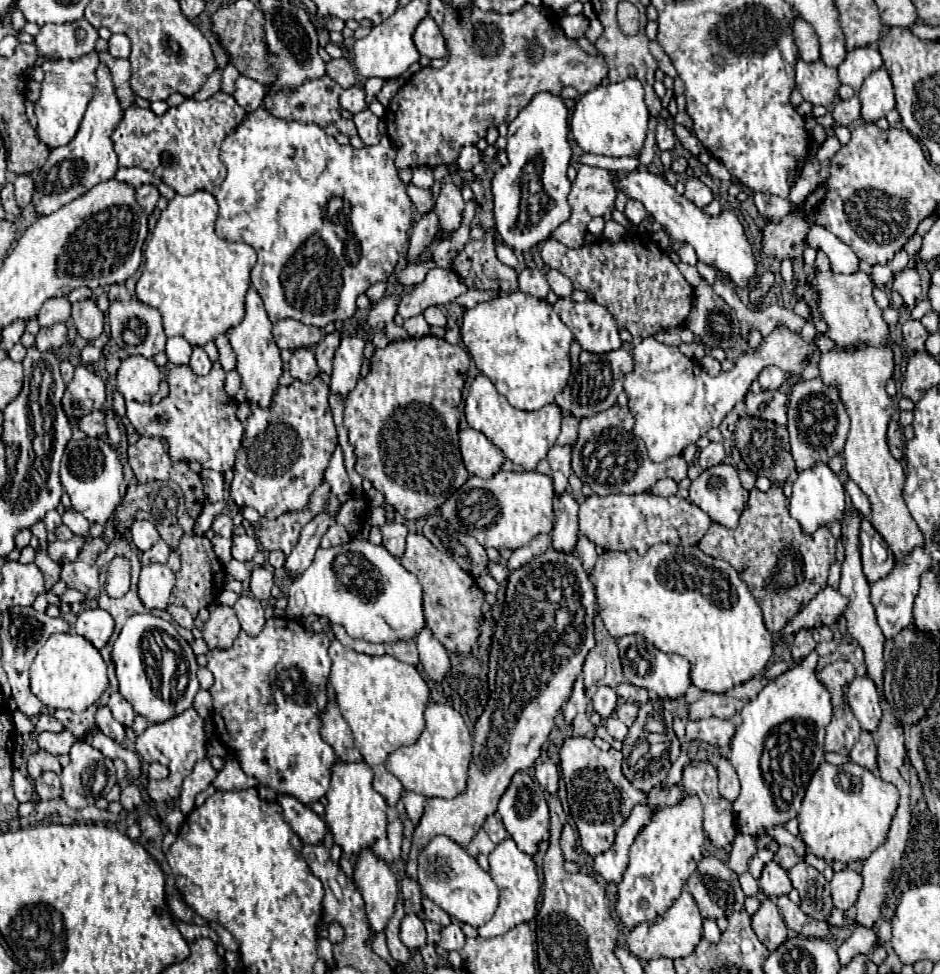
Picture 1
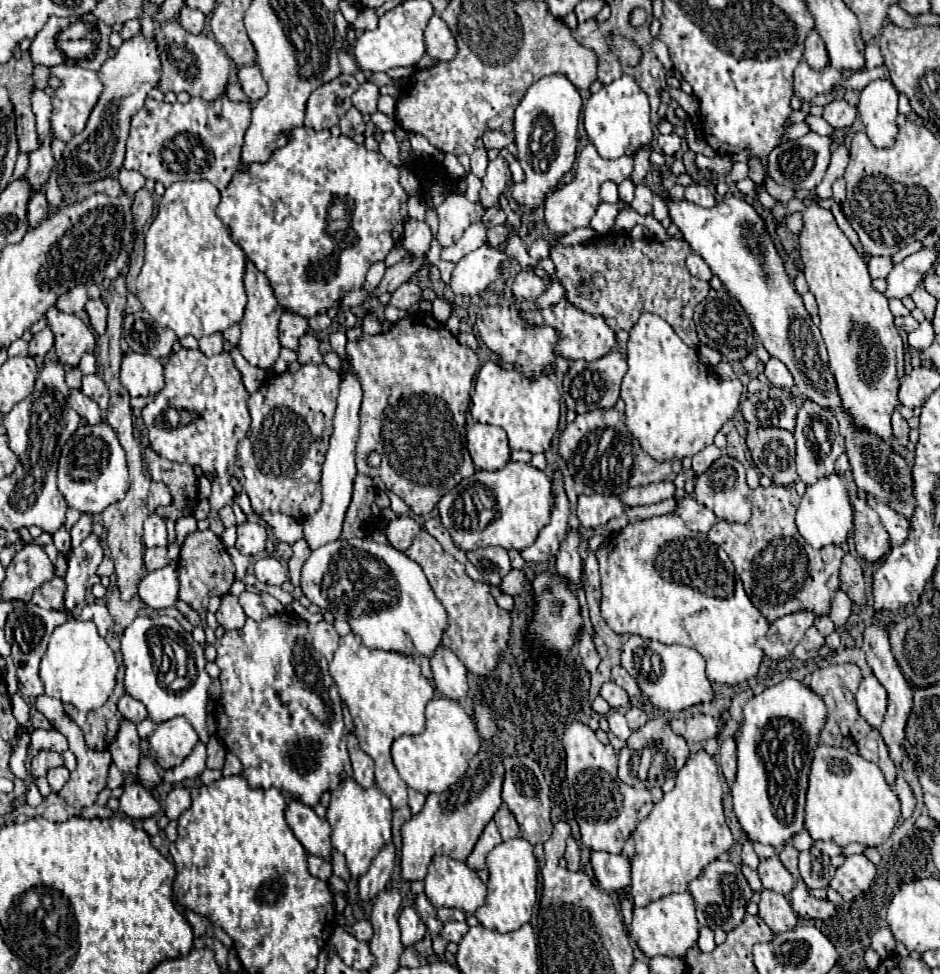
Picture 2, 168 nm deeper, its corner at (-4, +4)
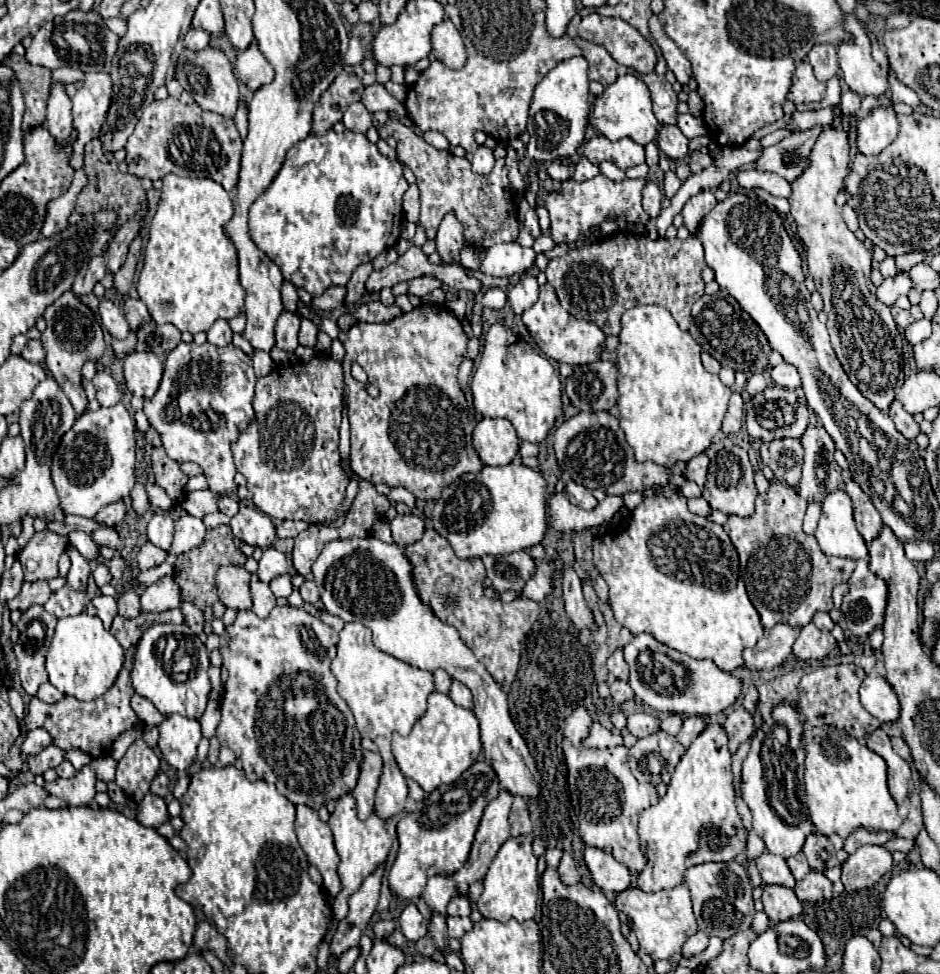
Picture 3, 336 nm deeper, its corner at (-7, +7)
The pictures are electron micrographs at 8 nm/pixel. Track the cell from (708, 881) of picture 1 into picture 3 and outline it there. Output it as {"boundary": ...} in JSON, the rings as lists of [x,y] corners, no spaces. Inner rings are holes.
{"boundary":[[[736,861],[702,863],[702,865],[690,867],[684,873],[684,879],[692,893],[694,915],[696,915],[700,931],[704,931],[706,935],[728,939],[752,925],[754,899],[752,899],[752,883],[748,879],[746,867],[742,867]]]}

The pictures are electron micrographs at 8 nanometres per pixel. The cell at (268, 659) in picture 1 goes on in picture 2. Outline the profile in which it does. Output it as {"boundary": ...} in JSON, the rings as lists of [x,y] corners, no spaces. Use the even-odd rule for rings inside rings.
{"boundary":[[[289,612],[281,614],[281,616],[273,616],[273,618],[267,618],[265,622],[253,622],[251,618],[247,618],[245,626],[239,628],[239,630],[229,630],[223,638],[219,638],[215,642],[215,648],[217,648],[217,666],[221,668],[221,696],[217,709],[215,711],[215,719],[217,723],[217,735],[223,742],[225,742],[225,748],[235,754],[241,764],[243,764],[243,776],[247,778],[249,786],[251,788],[277,788],[281,790],[285,796],[295,796],[297,800],[301,800],[303,804],[307,806],[315,806],[319,804],[319,798],[323,792],[331,792],[335,790],[335,786],[339,786],[341,780],[347,778],[347,766],[351,766],[349,762],[349,754],[347,754],[347,730],[345,730],[345,724],[343,724],[343,708],[341,708],[341,698],[339,698],[339,692],[337,692],[337,686],[335,686],[335,680],[329,676],[329,660],[333,658],[333,652],[335,652],[335,646],[339,642],[339,634],[335,632],[333,624],[327,624],[327,622],[317,622],[317,624],[309,624],[307,620],[301,620]],[[283,674],[289,678],[289,698],[287,702],[283,702]]]}

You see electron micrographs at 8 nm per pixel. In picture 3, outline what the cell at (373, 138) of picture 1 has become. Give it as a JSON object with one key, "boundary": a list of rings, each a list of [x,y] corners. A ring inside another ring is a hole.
{"boundary":[[[390,119],[386,127],[380,129],[380,137],[396,139],[398,161],[408,165],[416,175],[420,189],[420,225],[426,229],[430,239],[436,237],[438,225],[448,211],[454,211],[464,225],[464,239],[476,249],[486,249],[496,243],[514,241],[518,237],[518,217],[512,201],[512,191],[508,187],[508,169],[504,159],[498,159],[490,175],[476,175],[470,169],[466,157],[456,157],[450,151],[438,151],[418,137],[406,125]]]}

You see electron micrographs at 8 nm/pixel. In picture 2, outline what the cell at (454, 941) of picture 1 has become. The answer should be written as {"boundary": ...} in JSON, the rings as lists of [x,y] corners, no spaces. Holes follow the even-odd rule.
{"boundary":[[[451,920],[451,922],[445,922],[441,936],[445,942],[459,942],[463,938],[463,934],[467,934],[467,930],[469,930],[469,926],[465,922]]]}

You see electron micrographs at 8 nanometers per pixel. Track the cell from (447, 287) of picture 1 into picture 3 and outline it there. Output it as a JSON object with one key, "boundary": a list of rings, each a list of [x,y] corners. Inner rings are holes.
{"boundary":[[[516,241],[498,243],[486,249],[486,257],[482,259],[480,271],[492,277],[506,277],[512,273],[524,273],[534,267],[536,253],[532,249],[520,247]]]}

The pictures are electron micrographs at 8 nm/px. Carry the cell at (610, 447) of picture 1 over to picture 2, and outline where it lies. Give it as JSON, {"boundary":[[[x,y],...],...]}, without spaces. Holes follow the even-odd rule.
{"boundary":[[[615,408],[593,410],[577,416],[559,436],[559,454],[567,462],[569,472],[577,484],[591,486],[597,494],[619,496],[629,486],[647,486],[653,482],[673,482],[683,472],[681,462],[655,462],[649,454],[643,454],[639,442],[631,438],[625,428],[623,414]]]}

